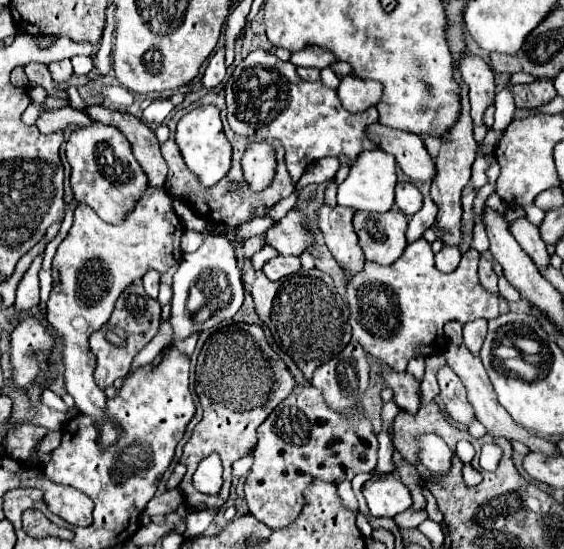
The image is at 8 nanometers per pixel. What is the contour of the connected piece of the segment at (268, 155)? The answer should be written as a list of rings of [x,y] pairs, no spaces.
[[[267,142],[249,144],[245,148],[241,168],[243,168],[243,180],[253,192],[265,190],[271,184],[277,168],[275,148]]]

